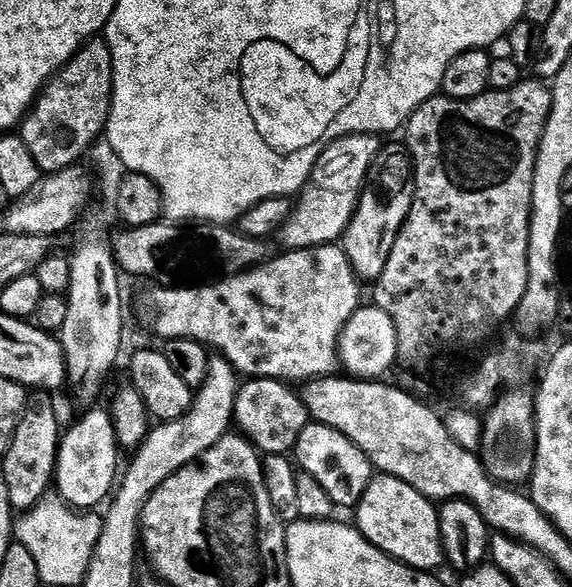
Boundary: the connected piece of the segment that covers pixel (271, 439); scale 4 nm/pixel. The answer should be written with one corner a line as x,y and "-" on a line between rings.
252,378
251,381
252,394
250,394
250,400
252,400
252,402
236,402
236,410
234,413
235,425
240,425
240,430
244,433
243,437
265,455
287,455
289,452
295,451
298,436
302,436
302,432
310,421
310,415
303,397
301,397
297,391
295,394
295,392
288,387
291,385
289,385
287,381
278,378

